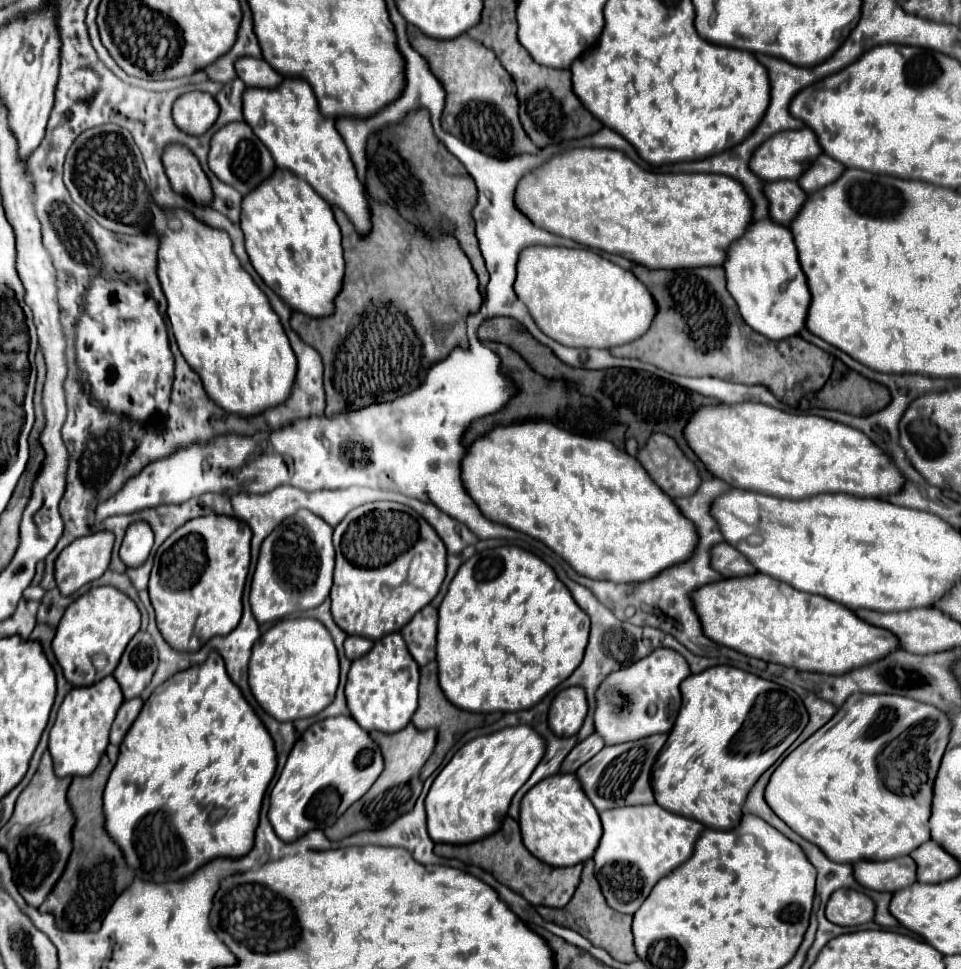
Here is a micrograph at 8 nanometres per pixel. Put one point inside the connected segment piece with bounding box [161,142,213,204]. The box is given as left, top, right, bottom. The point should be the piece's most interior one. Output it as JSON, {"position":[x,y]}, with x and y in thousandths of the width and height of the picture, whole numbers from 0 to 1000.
{"position":[190,175]}

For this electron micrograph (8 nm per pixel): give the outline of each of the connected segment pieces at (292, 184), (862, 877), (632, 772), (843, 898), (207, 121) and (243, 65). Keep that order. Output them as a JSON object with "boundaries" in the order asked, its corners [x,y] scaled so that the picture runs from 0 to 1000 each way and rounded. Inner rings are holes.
{"boundaries":[[[[288,173],[265,200],[257,200],[251,208],[251,237],[255,241],[255,258],[265,281],[274,287],[274,291],[284,299],[290,301],[297,314],[305,320],[311,320],[326,328],[336,328],[344,324],[347,310],[355,299],[357,289],[357,256],[355,256],[355,239],[347,225],[344,213],[311,182],[301,175]]],[[[948,883],[929,885],[921,890],[890,890],[890,908],[904,918],[931,921],[948,914],[954,908],[954,894]]],[[[682,757],[669,764],[661,764],[661,766],[630,770],[623,778],[619,778],[613,786],[609,786],[600,795],[600,803],[607,809],[607,815],[611,824],[617,828],[617,832],[623,838],[627,838],[634,834],[644,834],[644,832],[682,828],[675,803],[677,803],[677,791],[688,770],[692,768],[692,764],[694,764],[694,757]]],[[[871,918],[865,923],[858,945],[863,951],[873,956],[894,956],[908,949],[911,933],[904,925],[894,918]]],[[[195,95],[182,103],[178,120],[184,132],[207,140],[222,130],[228,120],[228,109],[215,95]]],[[[253,58],[249,60],[249,64],[245,64],[245,74],[255,85],[255,89],[288,91],[290,85],[294,85],[294,78],[284,72],[274,60]]]]}

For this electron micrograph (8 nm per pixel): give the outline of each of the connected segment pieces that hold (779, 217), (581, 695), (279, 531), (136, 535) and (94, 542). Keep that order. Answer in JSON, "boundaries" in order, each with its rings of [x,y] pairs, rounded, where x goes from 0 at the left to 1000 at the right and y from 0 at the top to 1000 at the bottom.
{"boundaries":[[[[827,186],[796,188],[794,198],[800,204],[800,223],[815,233],[821,233],[821,229],[827,225],[827,221],[840,206],[840,200],[831,194]]],[[[607,710],[584,712],[571,733],[571,751],[582,762],[598,760],[611,739],[611,720]]],[[[313,524],[297,535],[272,561],[270,580],[261,601],[261,630],[270,644],[292,640],[305,632],[324,630],[342,615],[347,601],[347,545],[332,533]]],[[[140,539],[132,545],[132,551],[128,555],[128,561],[124,568],[126,578],[130,580],[130,584],[143,586],[153,578],[157,563],[159,563],[157,543],[153,539]]],[[[111,547],[82,555],[70,563],[57,582],[57,599],[66,615],[80,611],[86,603],[107,594],[116,580],[120,553]]]]}

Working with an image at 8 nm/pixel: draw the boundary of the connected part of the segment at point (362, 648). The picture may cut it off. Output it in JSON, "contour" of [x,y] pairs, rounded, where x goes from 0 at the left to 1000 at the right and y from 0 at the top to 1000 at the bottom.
{"contour":[[[361,656],[359,660],[359,677],[363,681],[371,681],[376,677],[380,677],[386,669],[388,669],[388,660],[378,658],[378,656]]]}

